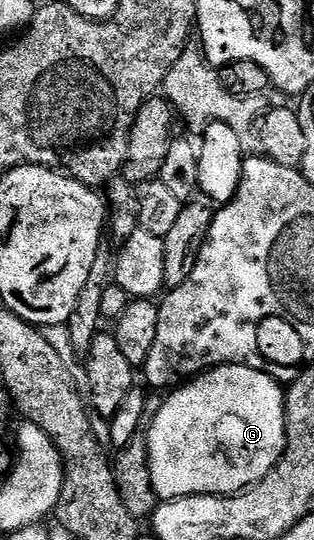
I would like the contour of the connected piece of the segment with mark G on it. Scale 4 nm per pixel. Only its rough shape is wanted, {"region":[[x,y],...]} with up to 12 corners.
{"region":[[214,366],[148,433],[156,497],[232,496],[285,451],[282,383]]}

